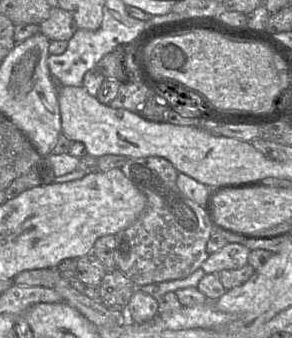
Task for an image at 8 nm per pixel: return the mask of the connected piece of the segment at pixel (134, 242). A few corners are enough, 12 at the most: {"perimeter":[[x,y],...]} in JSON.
{"perimeter":[[163,157],[121,170],[147,207],[116,234],[137,287],[188,277],[215,231]]}

